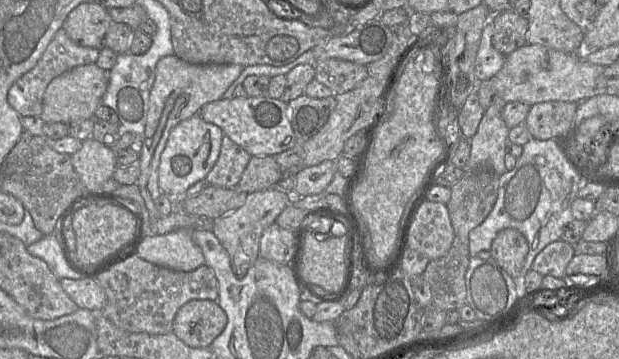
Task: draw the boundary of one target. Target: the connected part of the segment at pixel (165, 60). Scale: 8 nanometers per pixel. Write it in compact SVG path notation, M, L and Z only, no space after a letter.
M175 54L162 57L156 64L155 81L149 95L149 109L143 140L140 144L139 166L140 175L137 179L137 186L145 201L148 217L152 221L158 220L160 215L156 208L156 199L162 194L158 184L158 171L161 154L166 146L169 133L179 122L199 113L200 108L223 97L229 86L239 77L244 66L239 64L191 64L178 58Z

